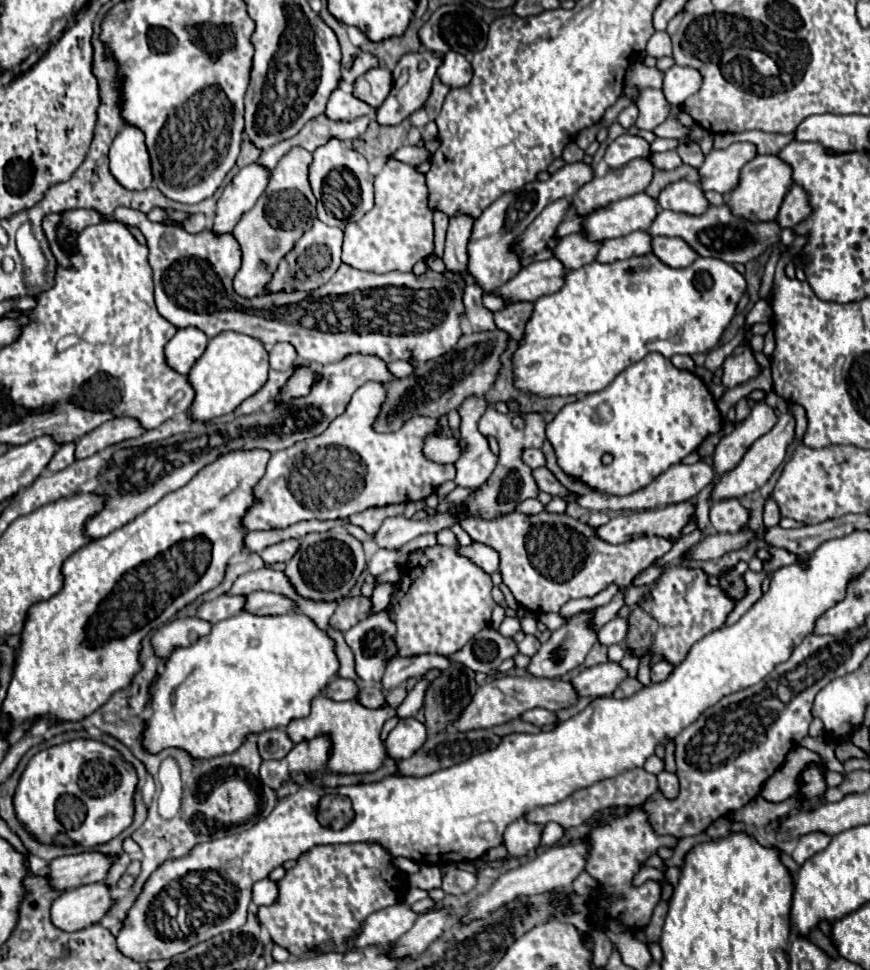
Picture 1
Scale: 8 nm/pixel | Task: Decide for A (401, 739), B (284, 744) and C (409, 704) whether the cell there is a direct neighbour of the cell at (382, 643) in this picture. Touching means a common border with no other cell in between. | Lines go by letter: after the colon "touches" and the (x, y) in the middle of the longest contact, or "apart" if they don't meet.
A: apart
B: apart
C: apart

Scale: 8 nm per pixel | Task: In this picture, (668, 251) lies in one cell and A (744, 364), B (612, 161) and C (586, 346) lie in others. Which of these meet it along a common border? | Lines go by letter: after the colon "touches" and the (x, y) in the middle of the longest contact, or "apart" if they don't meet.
A: apart
B: apart
C: touches (669, 265)

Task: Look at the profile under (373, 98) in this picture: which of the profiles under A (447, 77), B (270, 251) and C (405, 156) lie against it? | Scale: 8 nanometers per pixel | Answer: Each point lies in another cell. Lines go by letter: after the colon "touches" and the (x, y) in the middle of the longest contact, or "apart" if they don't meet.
A: apart
B: apart
C: apart

